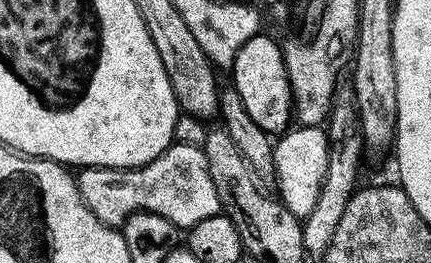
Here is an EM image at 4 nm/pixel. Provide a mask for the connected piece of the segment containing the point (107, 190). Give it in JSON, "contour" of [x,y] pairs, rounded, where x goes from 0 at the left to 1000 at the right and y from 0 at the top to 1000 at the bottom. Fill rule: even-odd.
{"contour":[[[399,540],[397,555],[355,612],[325,635],[195,635],[181,654],[179,692],[183,730],[197,779],[248,863],[283,867],[309,810],[343,802],[364,810],[364,825],[383,825],[411,871],[432,871],[457,856],[457,840],[476,840],[476,825],[510,814],[503,719],[494,711],[494,681],[485,673],[485,639],[478,627],[478,589],[469,555]]]}

